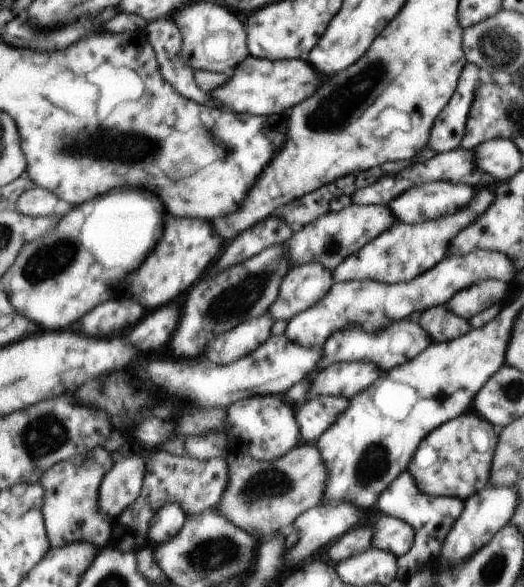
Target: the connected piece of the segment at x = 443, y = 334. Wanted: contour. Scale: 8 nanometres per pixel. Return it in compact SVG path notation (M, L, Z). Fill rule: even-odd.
M444 305L423 310L419 316L418 326L434 341L434 343L449 342L471 330L468 321L462 320Z

